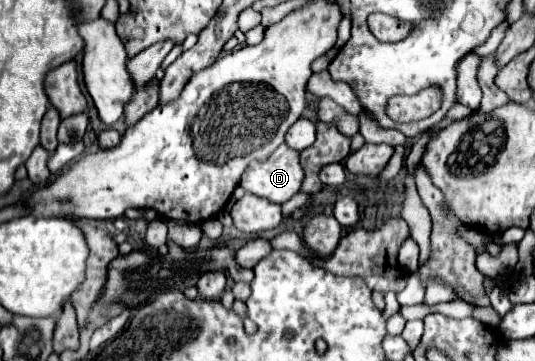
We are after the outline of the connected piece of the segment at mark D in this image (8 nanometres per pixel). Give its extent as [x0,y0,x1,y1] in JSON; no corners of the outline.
[240,144,304,204]

